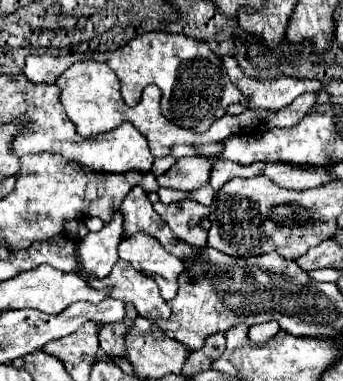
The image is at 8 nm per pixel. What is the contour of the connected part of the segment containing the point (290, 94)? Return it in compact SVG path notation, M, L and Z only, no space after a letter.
M230 55L222 57L222 65L228 71L232 83L244 95L248 95L248 104L232 104L226 109L226 112L232 115L240 114L245 109L270 109L270 111L282 109L284 105L290 105L304 91L312 91L312 85L318 85L314 79L296 79L286 75L270 81L252 79L242 71L238 61Z

